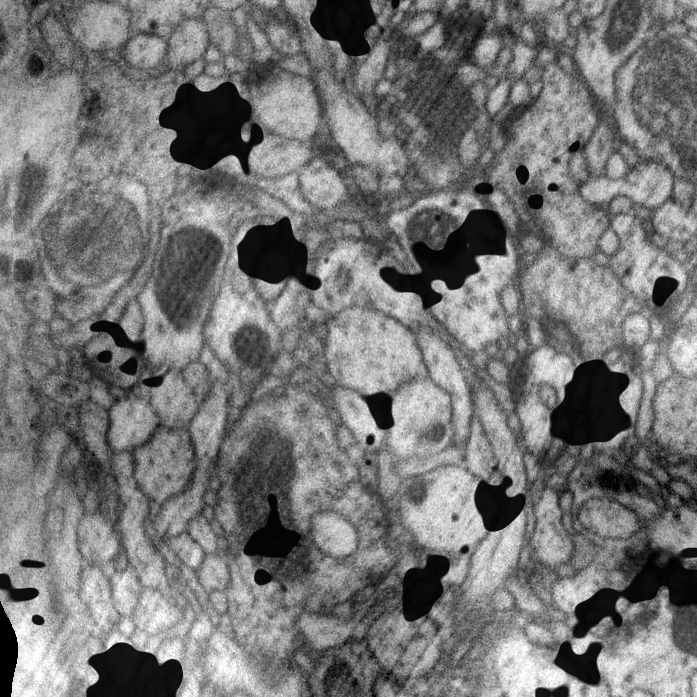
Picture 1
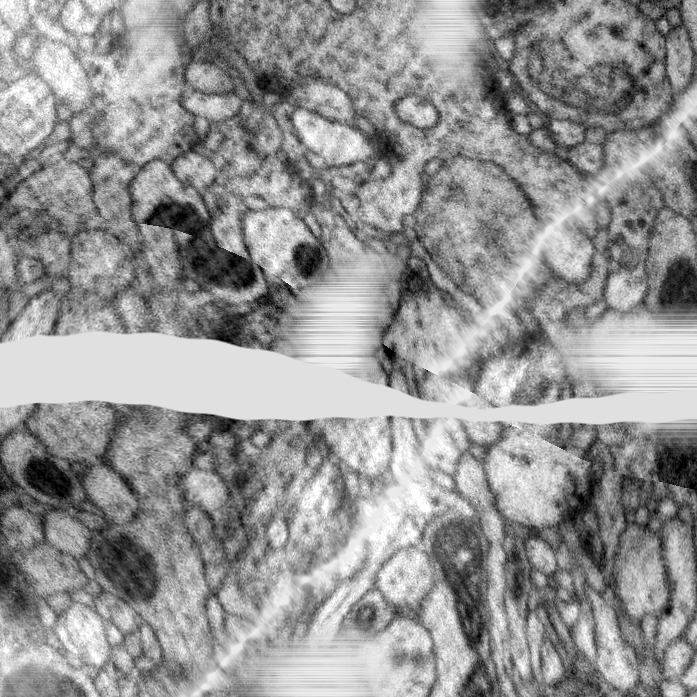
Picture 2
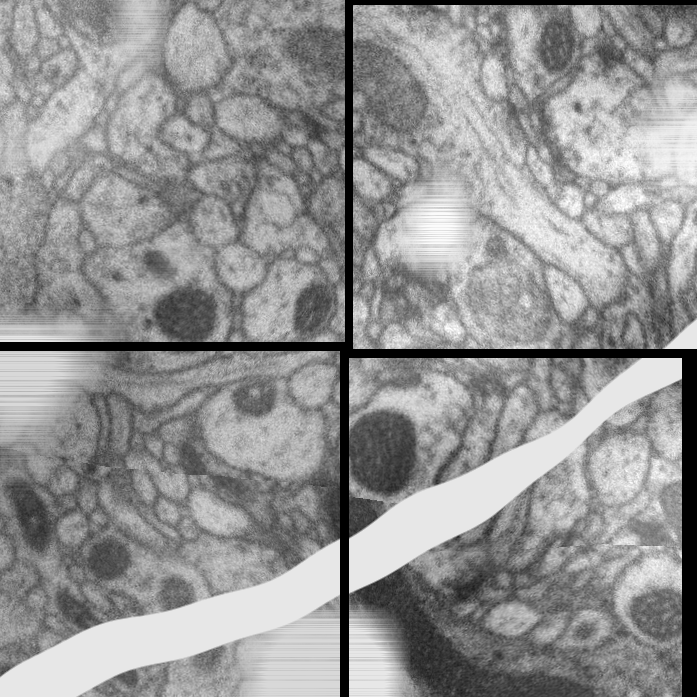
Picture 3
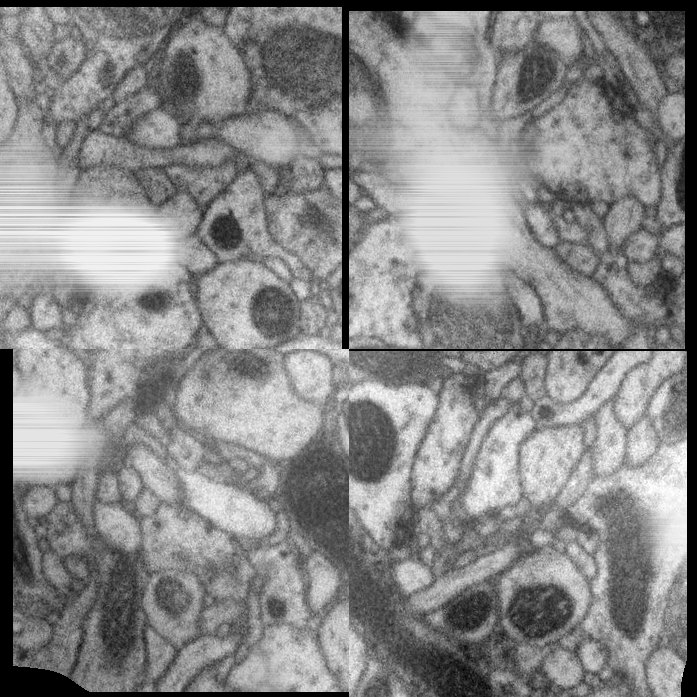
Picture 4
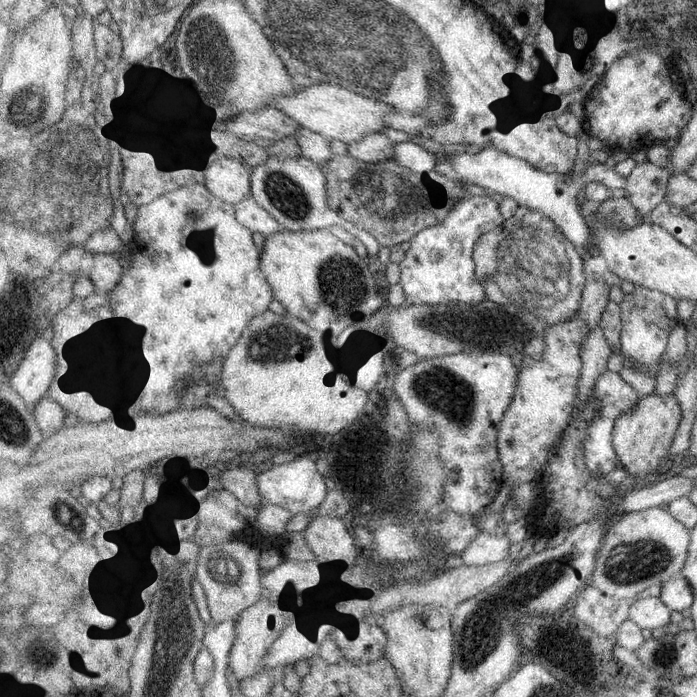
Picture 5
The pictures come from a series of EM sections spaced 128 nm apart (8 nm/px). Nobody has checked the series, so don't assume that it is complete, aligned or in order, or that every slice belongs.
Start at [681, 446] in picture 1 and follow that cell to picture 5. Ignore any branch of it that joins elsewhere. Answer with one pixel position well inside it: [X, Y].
[644, 439]

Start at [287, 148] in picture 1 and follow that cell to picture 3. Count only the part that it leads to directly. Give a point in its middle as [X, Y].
[257, 120]

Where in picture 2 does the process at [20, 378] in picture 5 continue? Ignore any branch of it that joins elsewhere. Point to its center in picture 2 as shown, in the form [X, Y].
[35, 325]

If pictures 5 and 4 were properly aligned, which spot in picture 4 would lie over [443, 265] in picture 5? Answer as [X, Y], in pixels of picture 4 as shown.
[373, 302]

